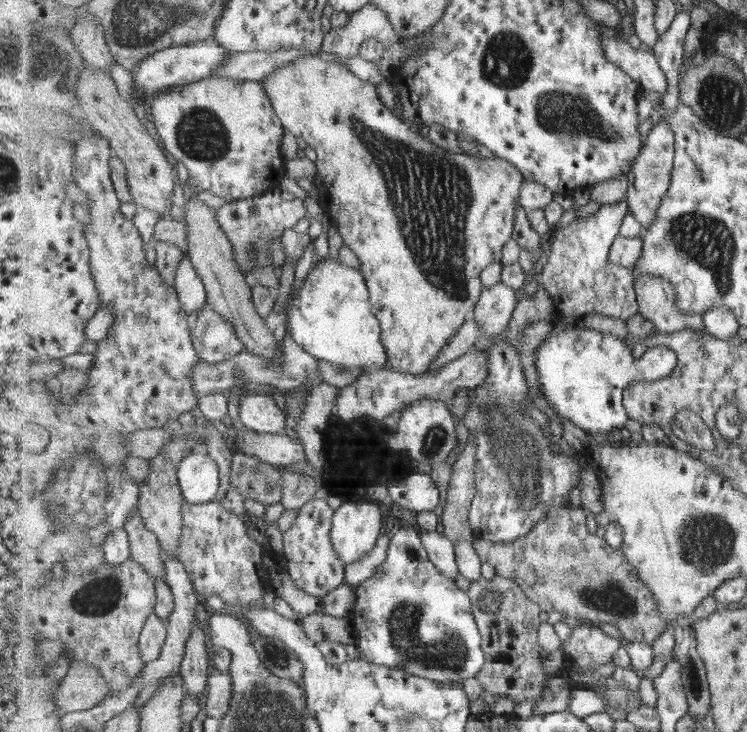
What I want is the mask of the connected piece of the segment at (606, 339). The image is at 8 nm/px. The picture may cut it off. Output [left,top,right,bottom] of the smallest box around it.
[534,322,678,437]

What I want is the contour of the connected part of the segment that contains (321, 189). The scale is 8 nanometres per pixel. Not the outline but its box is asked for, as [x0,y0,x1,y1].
[261,56,526,375]

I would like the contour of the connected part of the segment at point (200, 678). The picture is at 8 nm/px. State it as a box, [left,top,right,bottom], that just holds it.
[181,622,212,702]

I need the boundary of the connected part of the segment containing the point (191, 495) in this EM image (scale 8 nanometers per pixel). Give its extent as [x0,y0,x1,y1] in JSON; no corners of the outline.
[178,454,221,504]

